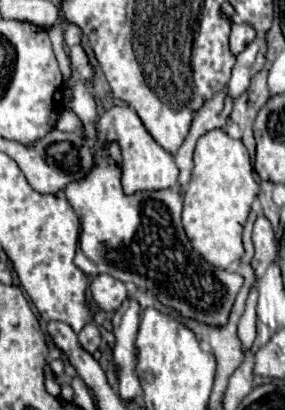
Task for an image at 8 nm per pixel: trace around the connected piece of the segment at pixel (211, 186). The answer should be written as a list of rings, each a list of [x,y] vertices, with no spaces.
[[[214,130],[208,132],[198,140],[196,152],[194,152],[194,170],[192,170],[192,180],[186,186],[184,192],[184,210],[182,210],[182,226],[186,230],[186,236],[194,248],[194,252],[206,260],[208,264],[216,268],[230,268],[234,262],[238,262],[244,254],[242,246],[242,230],[246,224],[246,218],[250,214],[250,204],[258,196],[258,182],[254,180],[254,170],[250,164],[250,156],[246,146],[240,140],[230,138],[224,130]]]

